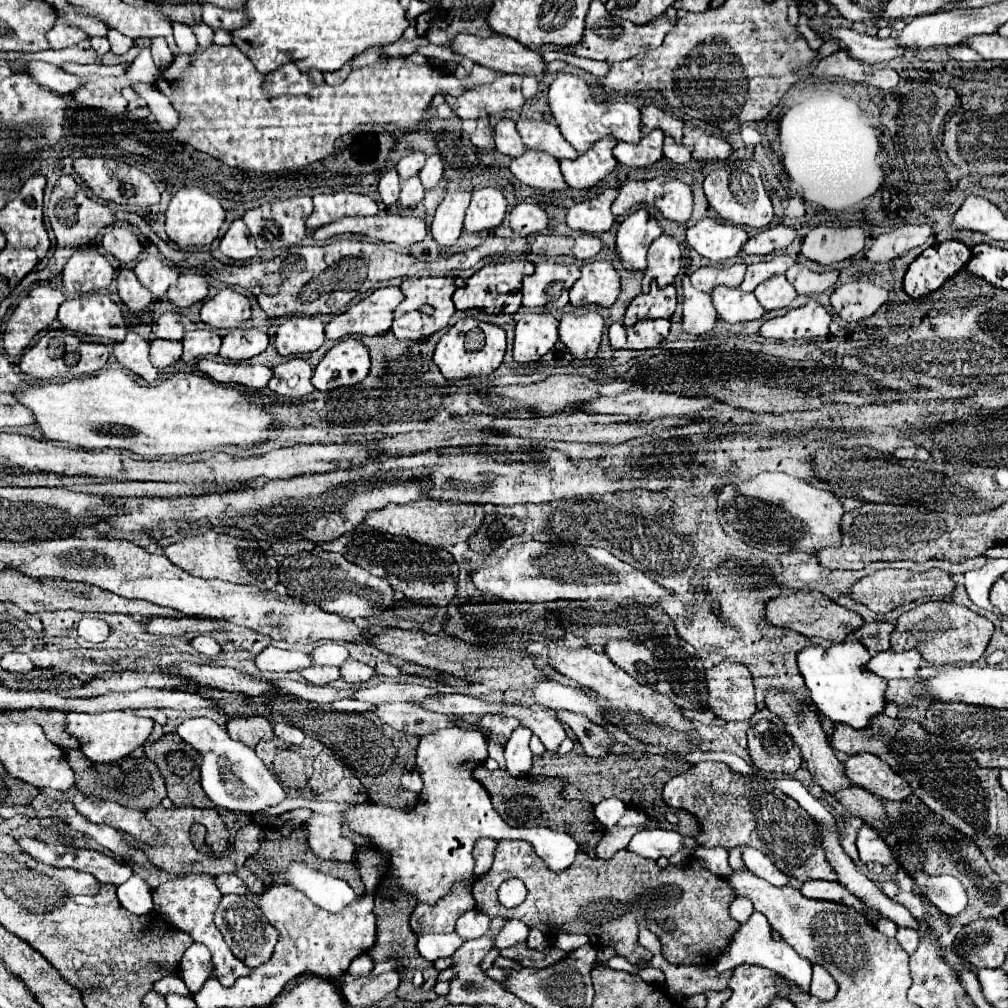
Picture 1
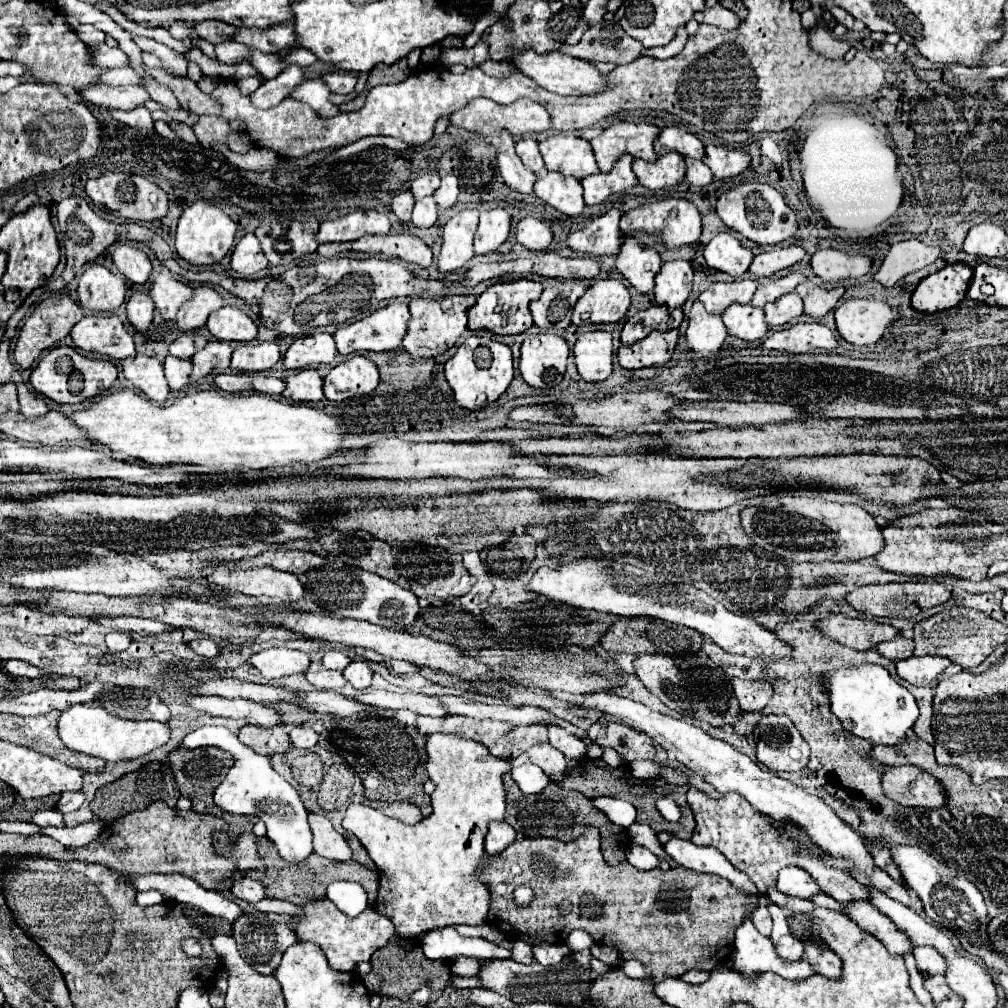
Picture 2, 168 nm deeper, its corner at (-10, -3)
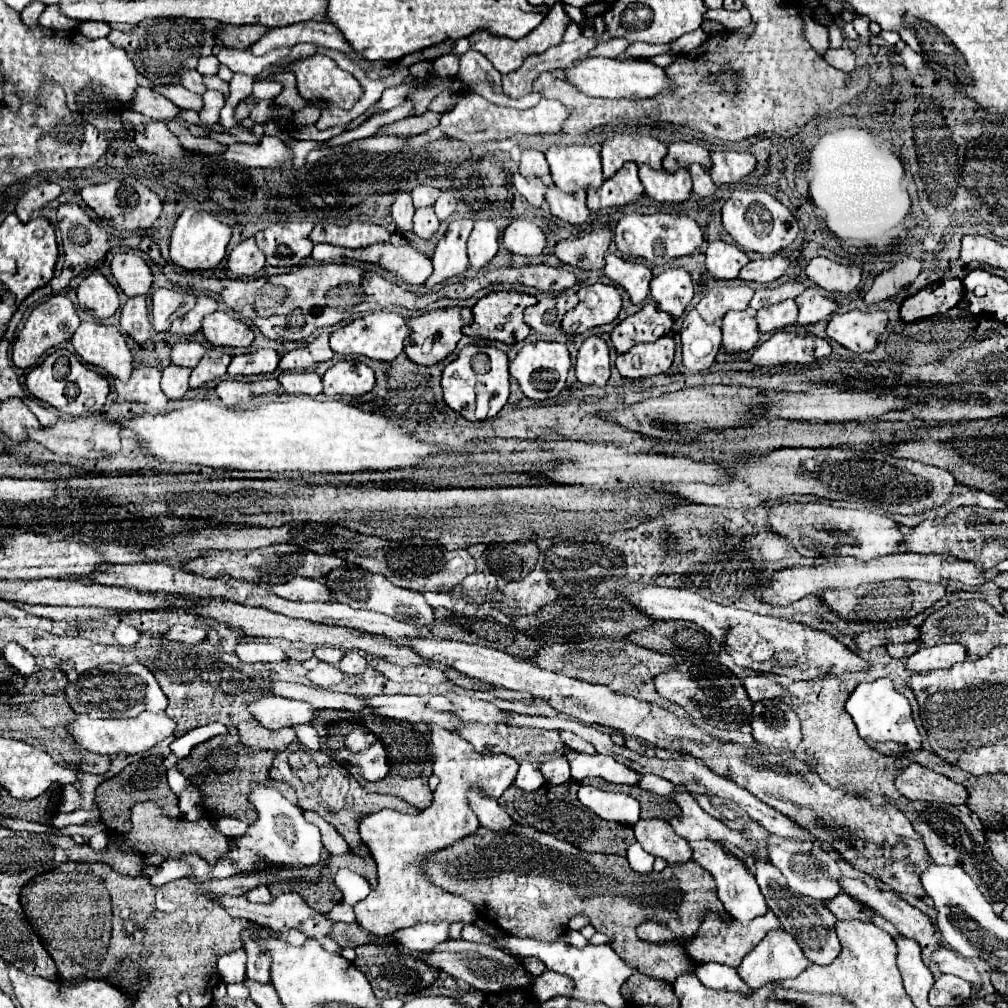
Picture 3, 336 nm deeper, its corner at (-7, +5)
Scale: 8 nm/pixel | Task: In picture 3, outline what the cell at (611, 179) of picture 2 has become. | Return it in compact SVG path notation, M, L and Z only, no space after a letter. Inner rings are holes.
M624 164L614 178L604 180L602 188L588 188L588 208L590 212L600 212L604 208L634 204L642 194L644 186L638 178L638 166Z

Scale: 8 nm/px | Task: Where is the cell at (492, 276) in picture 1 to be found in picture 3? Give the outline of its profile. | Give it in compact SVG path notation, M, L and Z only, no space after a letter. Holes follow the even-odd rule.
M522 292L488 294L474 306L474 324L464 328L464 334L498 340L504 344L526 340L530 334L530 326L522 320L522 314L528 306L534 304L536 298Z

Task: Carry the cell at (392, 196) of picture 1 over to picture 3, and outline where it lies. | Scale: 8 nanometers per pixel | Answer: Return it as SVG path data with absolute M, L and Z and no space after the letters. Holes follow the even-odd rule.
M408 192L398 194L396 202L392 204L392 218L398 226L400 232L410 232L412 230L412 216L414 216L414 204Z

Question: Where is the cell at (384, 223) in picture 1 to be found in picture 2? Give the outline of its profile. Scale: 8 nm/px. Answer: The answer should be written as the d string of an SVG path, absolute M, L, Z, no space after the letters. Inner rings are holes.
M365 234L353 242L319 244L317 254L329 258L343 250L361 250L371 254L381 252L385 256L395 256L407 262L415 262L419 266L431 264L431 248L419 236L413 234Z

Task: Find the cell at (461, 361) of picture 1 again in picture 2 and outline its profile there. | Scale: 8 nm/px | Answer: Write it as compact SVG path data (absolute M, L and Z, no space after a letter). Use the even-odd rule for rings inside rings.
M471 334L471 336L457 348L457 352L445 362L445 378L447 378L449 386L453 388L453 394L455 394L455 400L459 402L459 406L463 406L463 408L467 408L467 410L475 410L479 396L485 396L489 402L491 402L491 400L497 400L497 398L507 390L507 386L511 384L511 380L513 380L511 348L509 348L507 344L501 344L501 342L491 340L489 336ZM477 346L489 346L491 352L493 352L493 364L491 364L489 368L485 368L485 370L477 368L475 362L473 362L473 350L475 350Z

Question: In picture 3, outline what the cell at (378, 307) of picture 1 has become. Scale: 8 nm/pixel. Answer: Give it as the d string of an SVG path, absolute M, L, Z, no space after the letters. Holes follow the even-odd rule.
M372 312L336 330L330 336L330 348L340 356L366 356L366 358L380 360L380 362L392 362L404 350L406 338L408 338L408 326L400 314Z

